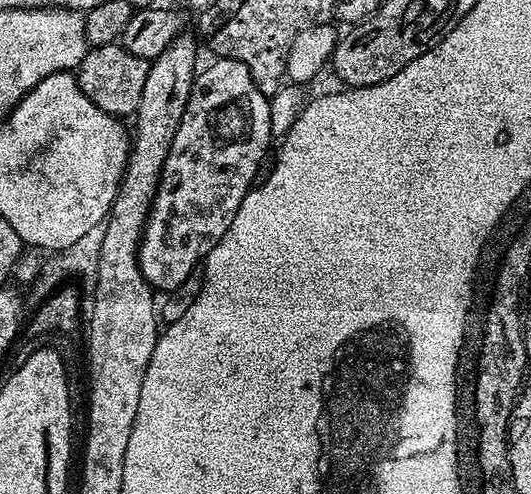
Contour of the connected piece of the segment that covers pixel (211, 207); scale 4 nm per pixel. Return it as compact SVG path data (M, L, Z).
M216 58L213 61L192 83L192 93L186 102L186 114L182 114L182 122L178 122L174 142L170 142L166 162L160 167L160 181L140 239L141 274L153 289L161 288L164 292L182 287L188 275L195 268L197 271L204 257L210 254L210 250L214 250L214 246L218 246L222 234L230 230L230 222L234 222L234 214L238 214L242 198L246 198L248 189L253 187L254 181L261 175L260 163L272 140L272 108L268 105L271 103L269 97L258 90L254 78L250 78L250 70L246 70L246 66L237 60Z

